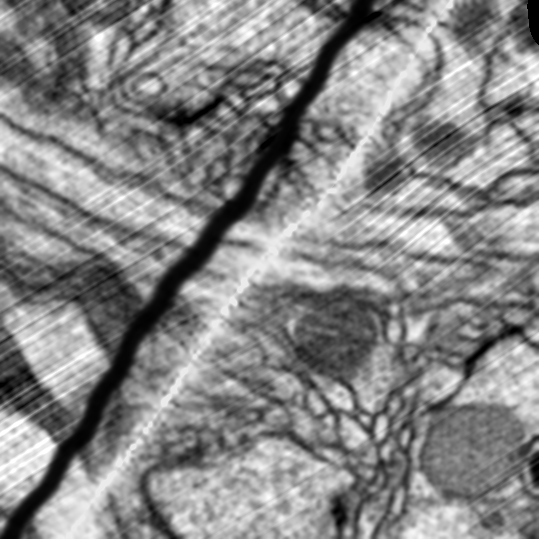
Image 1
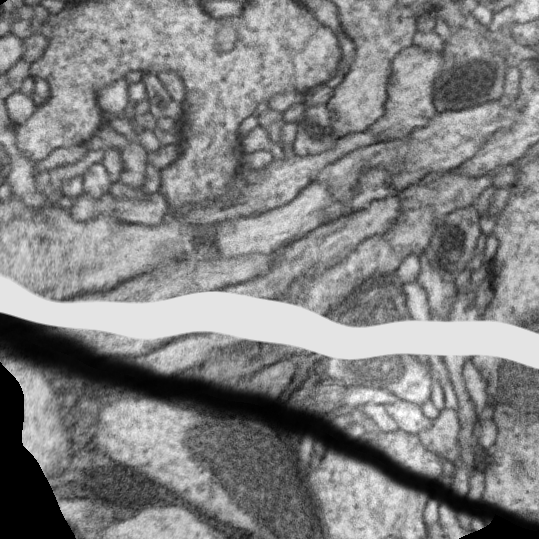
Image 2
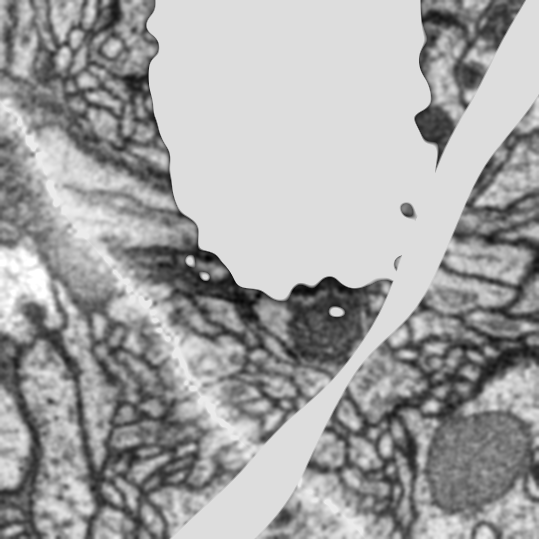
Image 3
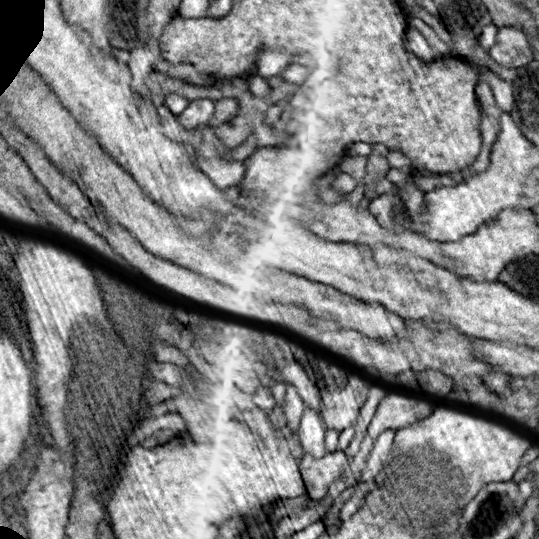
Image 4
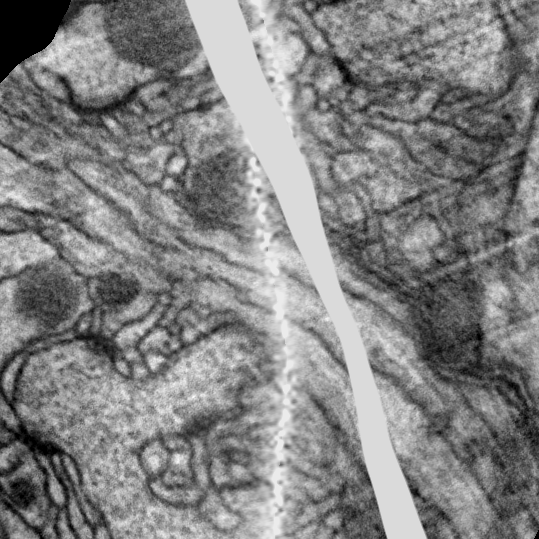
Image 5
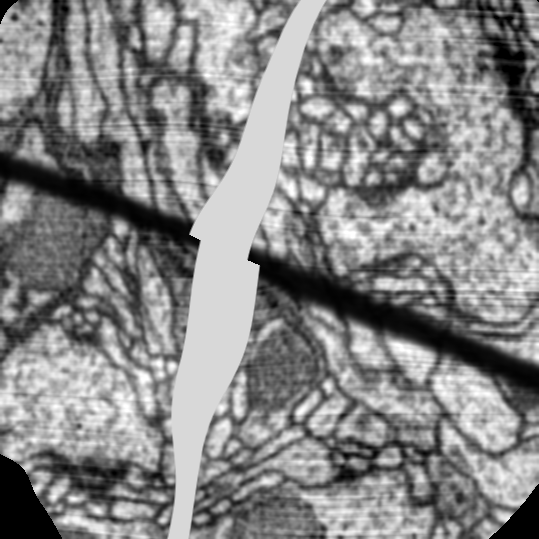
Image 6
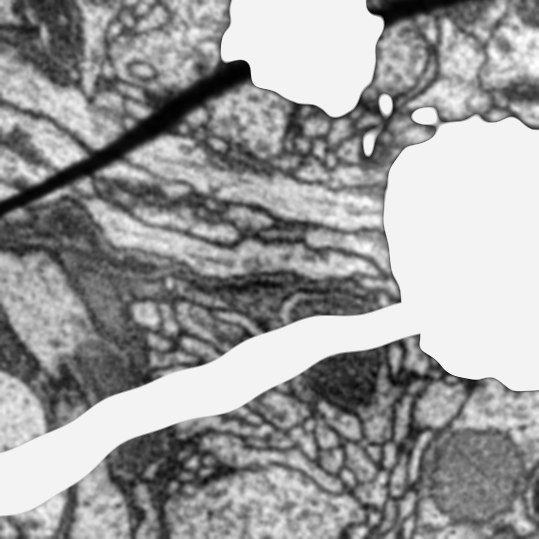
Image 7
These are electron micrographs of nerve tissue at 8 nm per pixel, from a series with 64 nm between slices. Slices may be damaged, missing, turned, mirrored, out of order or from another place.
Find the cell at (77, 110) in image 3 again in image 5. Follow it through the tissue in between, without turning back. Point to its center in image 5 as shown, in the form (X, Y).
(333, 480)

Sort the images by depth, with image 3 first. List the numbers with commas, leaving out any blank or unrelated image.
3, 5, 1, 7, 6, 4, 2

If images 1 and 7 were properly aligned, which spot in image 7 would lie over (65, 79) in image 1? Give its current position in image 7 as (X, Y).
(56, 56)

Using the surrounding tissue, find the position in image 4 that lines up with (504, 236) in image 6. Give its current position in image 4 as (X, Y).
(423, 85)

